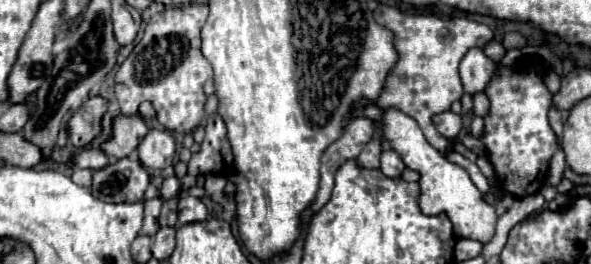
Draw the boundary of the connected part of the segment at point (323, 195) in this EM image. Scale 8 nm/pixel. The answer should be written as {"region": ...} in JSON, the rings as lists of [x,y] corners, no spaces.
{"region":[[[352,117],[348,121],[348,125],[344,127],[344,133],[340,135],[340,139],[336,139],[332,145],[326,147],[326,151],[322,153],[322,159],[320,159],[320,177],[322,177],[320,189],[318,189],[312,209],[308,209],[304,213],[304,221],[308,221],[312,213],[316,213],[320,207],[326,205],[326,201],[330,199],[332,187],[334,187],[334,175],[336,175],[338,167],[348,159],[356,159],[360,155],[360,151],[364,149],[364,145],[372,139],[372,135],[374,135],[372,119]]]}

